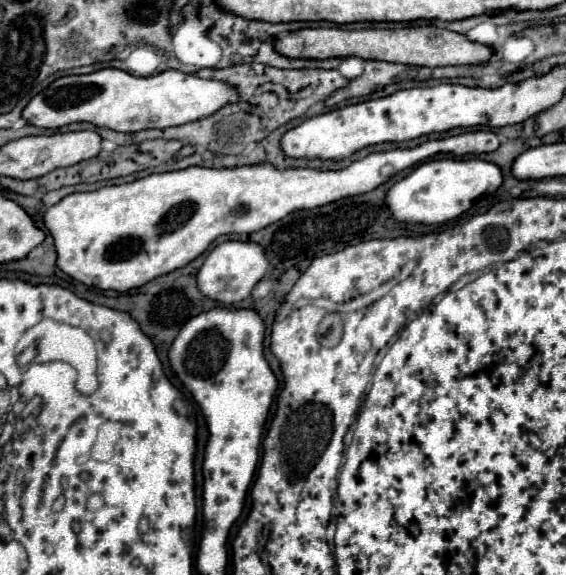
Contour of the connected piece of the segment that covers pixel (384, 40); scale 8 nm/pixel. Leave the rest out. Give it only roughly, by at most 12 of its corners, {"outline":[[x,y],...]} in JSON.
{"outline":[[435,26],[303,28],[289,58],[409,66],[483,64],[487,44]]}

